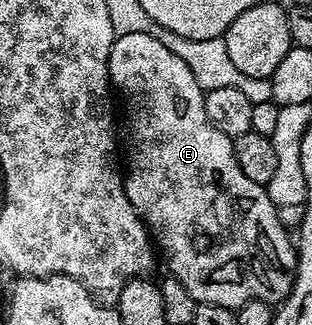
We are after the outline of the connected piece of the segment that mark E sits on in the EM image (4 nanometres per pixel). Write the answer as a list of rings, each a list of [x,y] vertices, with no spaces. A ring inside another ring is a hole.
[[[126,33],[117,35],[114,45],[110,49],[110,61],[108,62],[108,82],[113,88],[120,90],[120,95],[124,98],[124,111],[128,114],[128,171],[124,175],[124,188],[126,197],[130,205],[140,214],[144,220],[155,246],[164,250],[164,255],[168,258],[168,267],[171,278],[182,281],[186,289],[190,292],[190,297],[194,297],[197,303],[209,303],[210,305],[222,305],[223,307],[238,308],[246,305],[246,301],[257,299],[266,301],[273,305],[279,305],[288,298],[292,291],[293,272],[296,270],[296,252],[294,239],[288,236],[288,231],[284,228],[284,223],[280,220],[281,212],[270,201],[267,190],[262,185],[250,181],[246,173],[242,173],[242,165],[234,157],[232,148],[232,138],[222,129],[215,127],[206,117],[206,107],[204,105],[205,92],[194,81],[194,73],[186,66],[186,61],[178,57],[176,53],[170,53],[158,37],[150,37],[150,33]]]

